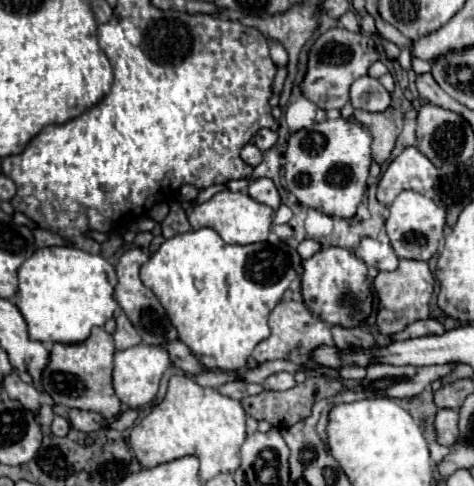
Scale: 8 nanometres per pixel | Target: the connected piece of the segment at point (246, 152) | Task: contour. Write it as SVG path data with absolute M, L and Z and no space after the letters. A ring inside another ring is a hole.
M246 144L246 146L242 148L242 160L244 160L246 164L250 164L250 166L258 166L260 160L262 160L262 152L260 152L254 144Z

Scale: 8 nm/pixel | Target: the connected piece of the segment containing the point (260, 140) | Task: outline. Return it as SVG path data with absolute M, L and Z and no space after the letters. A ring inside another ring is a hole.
M260 130L256 136L254 136L254 140L256 140L256 146L260 148L260 150L270 150L270 148L274 148L276 146L276 140L278 140L278 134L274 132L274 130Z

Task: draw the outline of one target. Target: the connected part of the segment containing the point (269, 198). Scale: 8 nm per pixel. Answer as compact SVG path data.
M258 178L258 180L252 180L250 182L250 188L248 188L250 196L262 204L268 204L272 206L274 210L278 210L280 206L280 194L274 186L274 182L270 178Z

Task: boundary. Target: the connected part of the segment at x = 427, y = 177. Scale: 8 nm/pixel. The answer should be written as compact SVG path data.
M410 146L398 158L394 158L388 170L382 174L378 184L378 200L390 206L402 190L426 194L432 190L436 178L436 166L418 148Z

